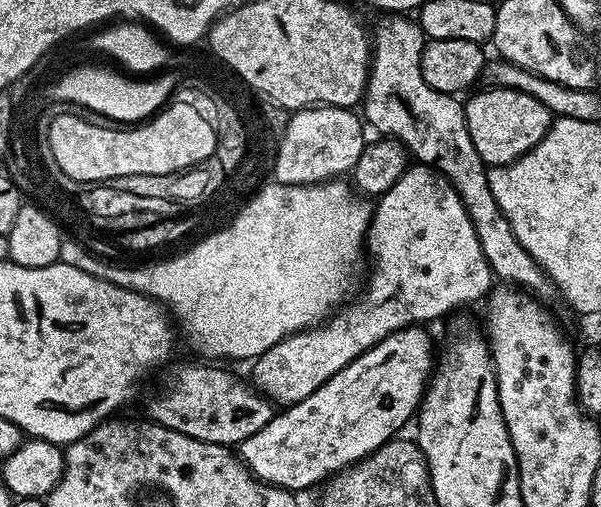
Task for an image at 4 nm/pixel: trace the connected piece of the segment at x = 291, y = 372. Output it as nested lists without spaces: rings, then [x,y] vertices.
[[[411,165],[377,202],[372,210],[370,228],[366,231],[364,243],[365,249],[374,253],[374,271],[366,282],[362,299],[351,306],[343,305],[325,320],[305,330],[288,335],[284,340],[272,344],[272,348],[265,350],[260,357],[253,359],[254,389],[279,407],[285,408],[304,400],[304,396],[312,396],[316,388],[336,376],[340,368],[352,364],[356,356],[384,340],[384,336],[405,326],[431,324],[457,306],[466,306],[469,302],[481,303],[492,289],[495,277],[484,256],[484,248],[480,248],[476,228],[456,188],[441,172],[430,166]]]

